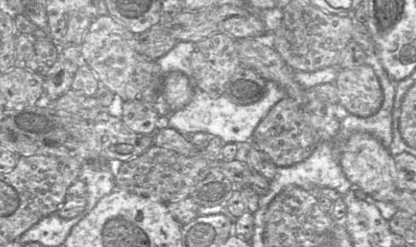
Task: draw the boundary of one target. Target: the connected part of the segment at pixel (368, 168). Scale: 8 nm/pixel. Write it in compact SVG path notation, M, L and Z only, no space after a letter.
M368 133L352 134L341 146L340 166L346 178L359 186L368 196L378 202L391 202L395 186L395 163L393 155L377 139Z

